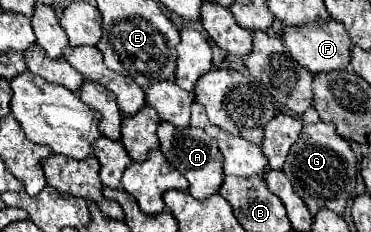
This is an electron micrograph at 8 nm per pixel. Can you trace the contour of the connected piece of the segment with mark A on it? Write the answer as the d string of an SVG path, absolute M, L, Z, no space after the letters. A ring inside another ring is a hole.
M166 121L158 127L158 139L160 139L160 151L164 157L172 163L174 169L178 169L190 183L188 193L196 199L208 199L220 191L220 185L224 183L224 171L222 171L222 155L218 151L218 145L204 129L198 127L174 127Z

